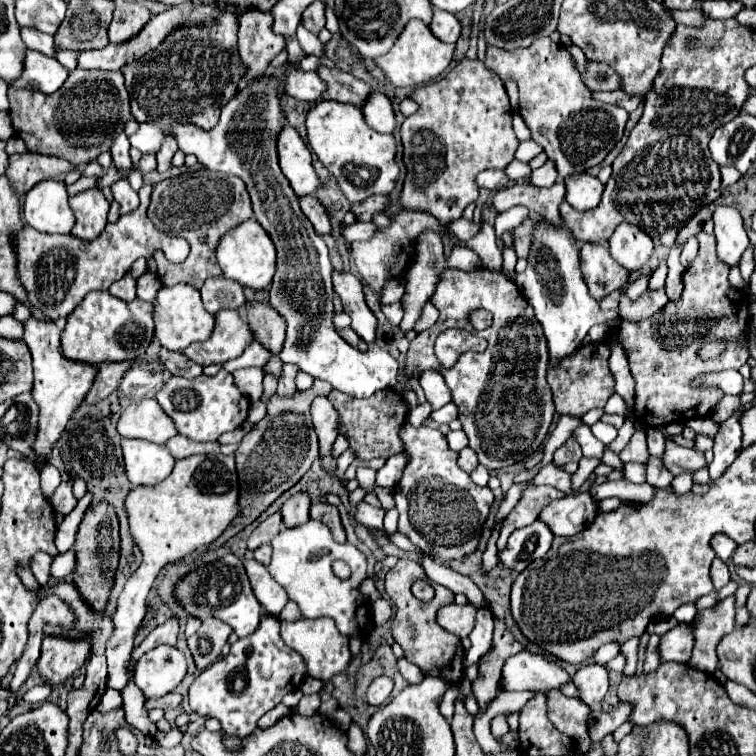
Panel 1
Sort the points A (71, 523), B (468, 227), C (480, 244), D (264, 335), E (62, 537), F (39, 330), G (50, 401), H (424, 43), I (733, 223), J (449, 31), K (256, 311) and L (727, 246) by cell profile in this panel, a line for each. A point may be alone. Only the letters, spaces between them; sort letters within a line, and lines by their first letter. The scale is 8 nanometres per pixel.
A E
B
C
D K
F G
H
I L
J

